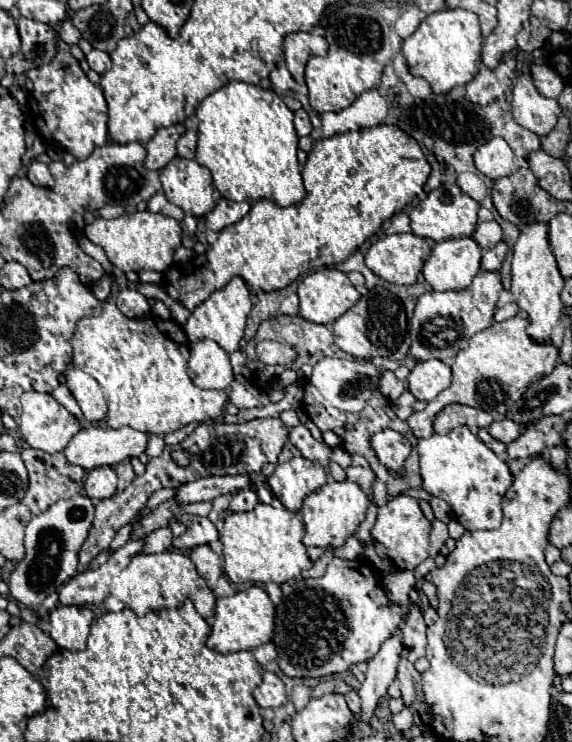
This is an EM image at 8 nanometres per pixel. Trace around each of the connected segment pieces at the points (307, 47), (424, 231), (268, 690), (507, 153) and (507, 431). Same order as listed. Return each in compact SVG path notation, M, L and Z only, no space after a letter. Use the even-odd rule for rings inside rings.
M294 32L284 38L284 60L296 82L304 82L304 68L310 56L324 56L328 42L310 32Z
M452 184L452 188L440 186L436 190L432 190L412 212L410 212L410 226L412 232L416 236L422 238L430 238L430 240L448 240L448 238L464 238L470 236L476 228L476 220L478 220L478 208L480 204L474 202L472 198L468 198L468 194L464 194L456 184Z
M264 672L262 684L254 690L254 700L260 708L278 708L288 704L282 680L274 672Z
M492 138L484 146L480 146L474 154L474 162L478 172L488 176L490 180L510 176L516 170L514 152L502 138Z
M504 418L504 420L498 420L498 422L492 422L488 432L502 444L510 444L514 442L518 436L520 436L520 426L514 424L512 420Z

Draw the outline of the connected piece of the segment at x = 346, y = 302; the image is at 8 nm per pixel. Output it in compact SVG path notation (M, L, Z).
M320 268L298 284L300 316L314 324L330 324L350 310L360 294L348 276L336 268Z

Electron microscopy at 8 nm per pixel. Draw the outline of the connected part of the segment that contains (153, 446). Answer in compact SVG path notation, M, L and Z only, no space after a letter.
M152 434L150 440L148 440L148 450L146 450L146 454L148 454L150 458L156 458L156 456L162 454L162 450L164 450L164 440L162 440L162 436Z

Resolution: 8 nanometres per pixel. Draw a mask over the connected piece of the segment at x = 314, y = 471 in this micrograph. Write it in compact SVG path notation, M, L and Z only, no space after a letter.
M296 456L284 464L278 464L274 474L268 478L268 484L284 508L298 512L304 498L326 484L326 472L322 466L316 466L316 462Z

